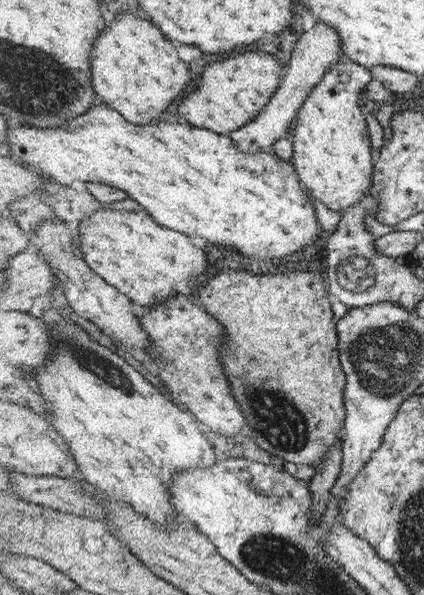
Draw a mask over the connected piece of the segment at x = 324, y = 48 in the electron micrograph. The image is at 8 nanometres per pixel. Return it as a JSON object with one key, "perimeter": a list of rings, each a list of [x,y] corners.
{"perimeter":[[[318,22],[298,37],[296,44],[286,53],[286,57],[288,72],[282,79],[278,93],[273,95],[266,107],[252,121],[228,134],[242,153],[270,152],[276,141],[289,137],[289,130],[310,92],[321,83],[323,76],[327,75],[333,65],[344,57],[341,37],[332,26]]]}

